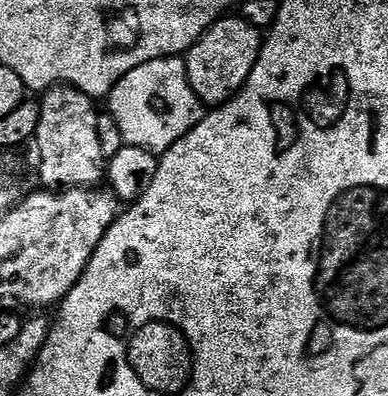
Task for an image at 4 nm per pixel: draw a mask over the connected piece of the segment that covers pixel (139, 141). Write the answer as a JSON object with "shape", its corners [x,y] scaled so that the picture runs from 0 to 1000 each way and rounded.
{"shape":[[[425,141],[371,167],[351,167],[278,245],[281,290],[299,298],[320,359],[340,369],[376,374],[384,384],[415,389],[441,374],[485,328],[495,328],[521,303],[526,265],[505,227],[490,215],[479,154],[469,141]]]}

